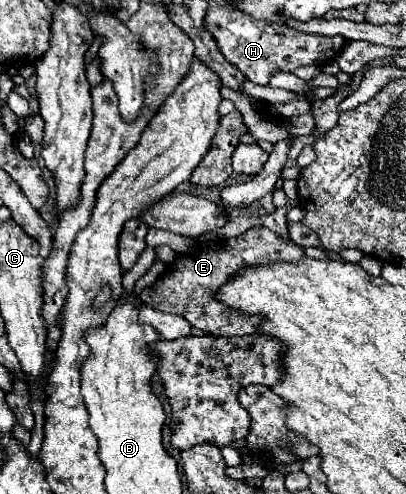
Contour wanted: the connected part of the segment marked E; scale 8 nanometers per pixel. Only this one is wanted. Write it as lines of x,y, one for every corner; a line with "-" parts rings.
253,226
249,228
245,234
229,238
229,240
215,240
215,242
195,242
187,252
177,254
175,260
171,264
167,264
165,274
151,286
147,286
141,294
143,304
153,306
161,312
169,312
169,314
179,314
183,318
187,318
191,322
191,326
205,330
213,336
245,336
245,334
255,334
259,332
259,324
263,322
261,314
243,314
235,308
225,308
225,304
221,304
219,300
215,300
219,288
223,284
227,284
233,276
239,274
239,270
249,268
249,266
261,266
261,264
273,264
273,262
293,262
299,264
301,260
305,260
305,250
295,244
293,240
285,240
283,236
271,232
265,226

